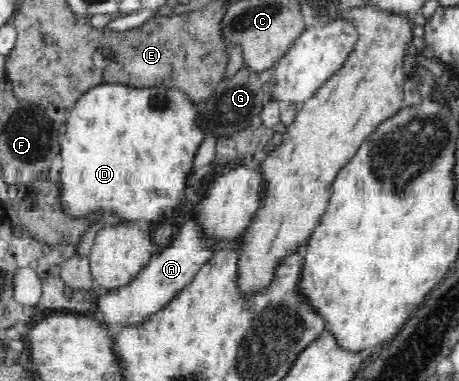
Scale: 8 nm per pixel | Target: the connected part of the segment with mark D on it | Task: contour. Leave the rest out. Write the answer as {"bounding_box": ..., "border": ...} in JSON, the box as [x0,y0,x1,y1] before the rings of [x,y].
{"bounding_box":[59,81,206,220],"border":[[[111,81],[109,83],[101,83],[84,92],[73,105],[69,119],[65,126],[67,132],[60,138],[61,161],[62,168],[59,171],[61,182],[61,199],[63,199],[63,207],[69,215],[74,217],[83,217],[95,211],[102,212],[107,209],[113,211],[119,218],[128,220],[162,220],[165,212],[169,208],[177,208],[185,202],[187,196],[187,188],[189,188],[189,176],[193,174],[193,160],[199,152],[199,146],[205,140],[206,128],[202,126],[201,106],[195,104],[191,97],[183,91],[183,88],[171,84],[153,84],[150,87],[135,87],[130,83],[122,83],[119,81]]]}

